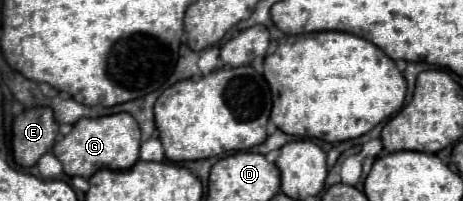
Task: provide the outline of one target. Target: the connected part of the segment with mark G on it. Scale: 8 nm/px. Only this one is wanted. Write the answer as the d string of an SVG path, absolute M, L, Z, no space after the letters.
M115 113L115 115L97 117L97 119L79 119L73 125L73 131L69 135L65 135L61 141L55 143L53 155L63 163L63 171L69 177L81 175L81 177L89 179L95 171L99 171L103 167L109 167L109 169L129 169L129 167L133 167L133 163L139 159L139 145L141 145L141 133L139 133L139 127L135 127L135 119L129 113Z

